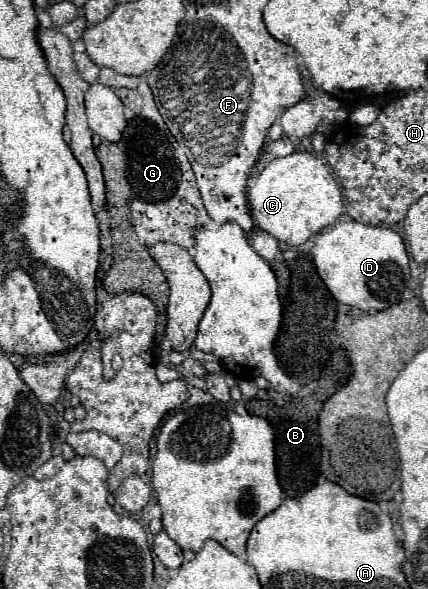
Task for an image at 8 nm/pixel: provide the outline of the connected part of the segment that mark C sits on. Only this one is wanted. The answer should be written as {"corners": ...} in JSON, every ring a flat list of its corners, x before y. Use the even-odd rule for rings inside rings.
{"corners":[[308,134,304,138,290,138,294,142,294,152,290,156,272,156,270,152,272,142,266,143,247,181,247,190,254,224,260,230,272,234,278,242,284,242,294,249,304,248,302,245,308,244,308,247,305,247,311,248,312,256,314,238,320,232,330,230,334,222,348,220,350,216,346,214,340,184,326,170,326,164,314,158,311,152,297,150,296,145,311,135]]}

